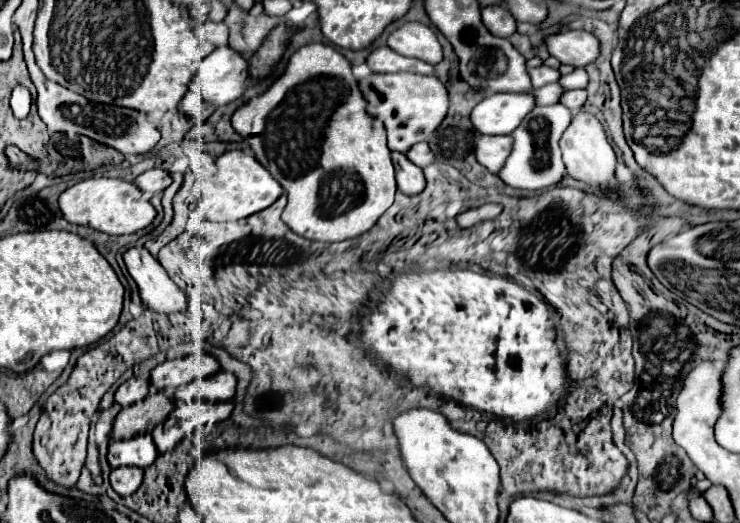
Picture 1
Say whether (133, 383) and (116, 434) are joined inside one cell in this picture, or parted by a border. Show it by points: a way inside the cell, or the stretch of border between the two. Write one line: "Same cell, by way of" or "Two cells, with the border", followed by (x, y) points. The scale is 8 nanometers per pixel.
Two cells, with the border (121, 408), (133, 406), (134, 404), (141, 402), (142, 400), (144, 400), (145, 397), (149, 396), (150, 390)

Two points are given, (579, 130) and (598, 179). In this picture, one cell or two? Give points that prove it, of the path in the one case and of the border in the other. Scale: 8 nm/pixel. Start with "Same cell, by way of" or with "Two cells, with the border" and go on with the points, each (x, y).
Same cell, by way of (589, 155)

